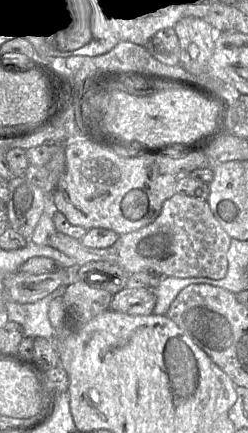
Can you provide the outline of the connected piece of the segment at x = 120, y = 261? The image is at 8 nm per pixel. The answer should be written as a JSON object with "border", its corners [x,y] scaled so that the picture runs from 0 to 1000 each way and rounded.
{"border":[[[706,446],[653,476],[641,499],[621,513],[552,533],[480,543],[468,559],[431,573],[359,573],[323,554],[226,533],[194,552],[194,566],[262,587],[302,619],[367,603],[423,603],[468,610],[520,633],[552,628],[633,628],[665,640],[710,642],[847,642],[891,647],[915,633],[915,582],[935,550],[891,524],[827,462]]]}

